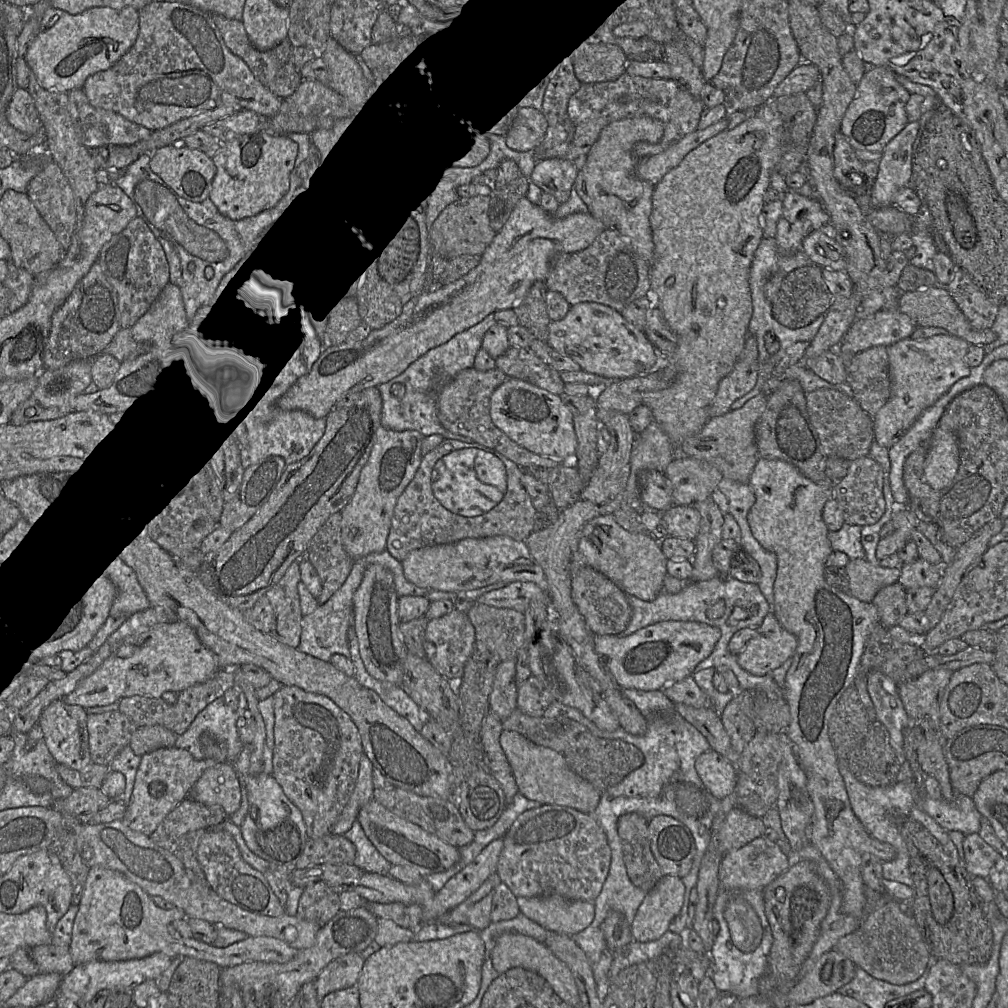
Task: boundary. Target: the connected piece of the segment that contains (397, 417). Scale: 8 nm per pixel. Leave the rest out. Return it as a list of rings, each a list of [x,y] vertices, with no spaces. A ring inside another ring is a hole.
[[[491,313],[474,326],[457,333],[444,344],[427,351],[398,376],[378,385],[382,398],[381,426],[395,431],[417,430],[423,436],[441,434],[446,439],[457,439],[469,443],[474,441],[469,436],[451,432],[442,426],[437,415],[436,386],[443,379],[451,379],[461,370],[474,367],[483,337],[495,324],[497,323],[494,313]],[[395,383],[402,383],[405,386],[405,395],[402,398],[394,396],[391,392],[391,387]]]

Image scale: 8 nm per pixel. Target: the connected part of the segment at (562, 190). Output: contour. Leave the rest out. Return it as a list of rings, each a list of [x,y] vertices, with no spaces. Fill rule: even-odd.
[[[542,158],[536,162],[529,179],[559,203],[564,203],[570,196],[577,172],[567,158]]]

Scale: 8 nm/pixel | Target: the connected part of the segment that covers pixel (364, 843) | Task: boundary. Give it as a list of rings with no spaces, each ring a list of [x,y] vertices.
[[[357,820],[344,834],[344,837],[350,840],[356,848],[355,859],[352,863],[353,865],[366,872],[380,875],[388,874],[391,864],[372,844]]]

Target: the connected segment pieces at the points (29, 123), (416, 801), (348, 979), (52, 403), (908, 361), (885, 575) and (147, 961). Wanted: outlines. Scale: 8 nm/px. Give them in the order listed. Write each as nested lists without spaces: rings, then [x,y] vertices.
[[[18,88],[6,109],[6,118],[16,130],[35,134],[42,128],[33,99],[25,89]]]
[[[399,787],[391,790],[375,788],[373,799],[394,814],[420,826],[449,845],[459,848],[470,844],[474,839],[475,832],[465,824],[454,799],[419,796]]]
[[[350,953],[331,961],[314,980],[317,996],[323,999],[325,995],[331,992],[354,986],[361,973],[364,961],[361,955],[356,953]]]
[[[94,358],[70,362],[59,369],[42,369],[38,373],[38,384],[32,395],[13,412],[8,424],[23,425],[34,421],[47,421],[62,418],[74,411],[75,398],[85,392],[92,382]]]
[[[951,334],[924,339],[908,337],[887,347],[891,394],[874,416],[875,440],[880,446],[891,448],[925,409],[934,404],[955,382],[970,374],[972,367],[966,361],[969,348],[970,343]]]
[[[865,558],[850,559],[845,566],[849,578],[849,593],[863,602],[871,603],[880,589],[895,584],[901,568],[873,565]]]
[[[164,953],[124,961],[91,961],[75,966],[68,974],[62,976],[59,991],[66,997],[77,997],[88,1003],[100,990],[113,987],[135,988],[144,981],[159,977],[171,964],[173,957]]]

